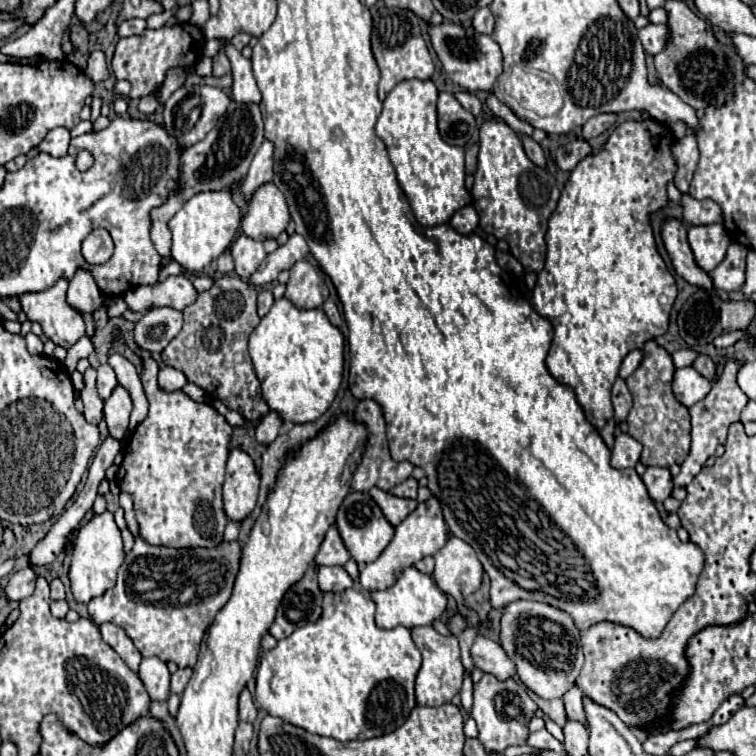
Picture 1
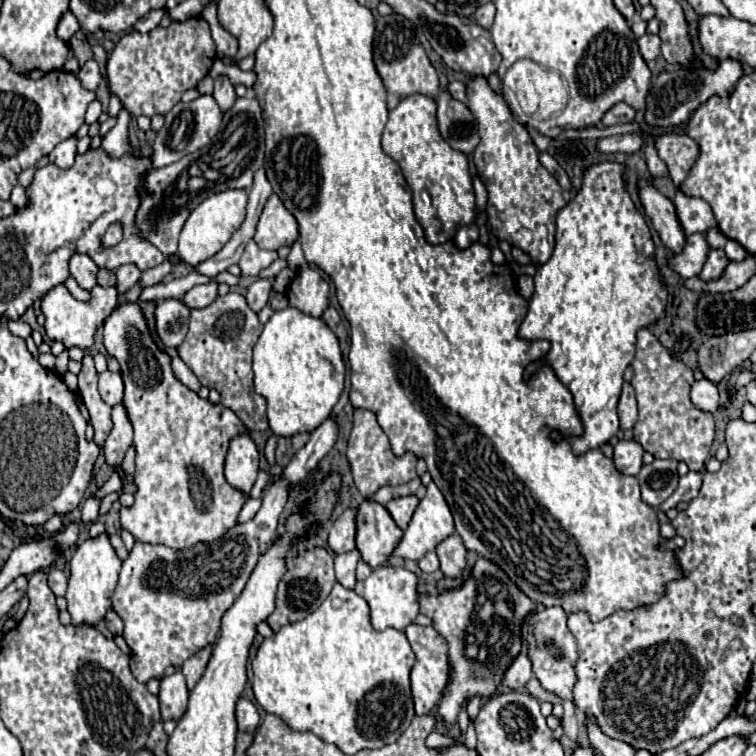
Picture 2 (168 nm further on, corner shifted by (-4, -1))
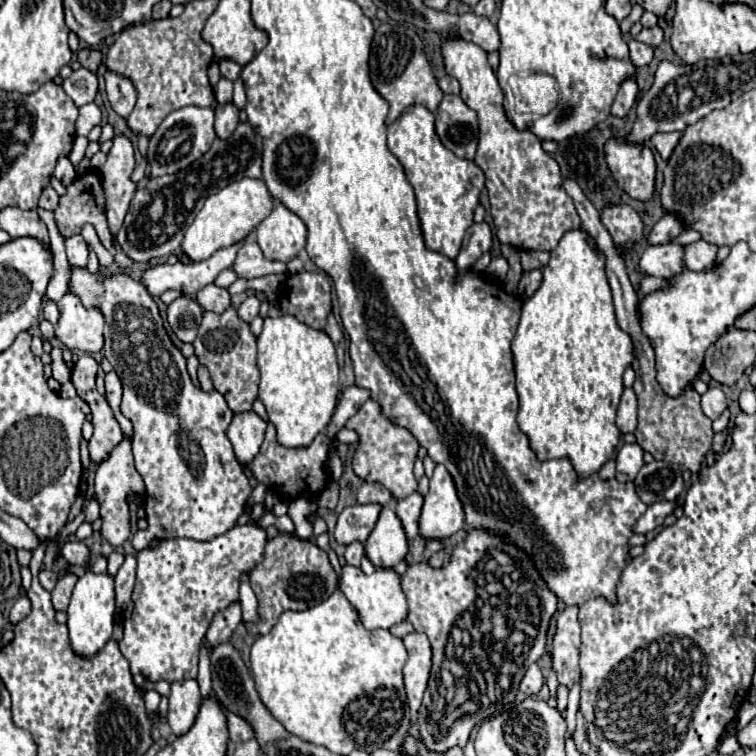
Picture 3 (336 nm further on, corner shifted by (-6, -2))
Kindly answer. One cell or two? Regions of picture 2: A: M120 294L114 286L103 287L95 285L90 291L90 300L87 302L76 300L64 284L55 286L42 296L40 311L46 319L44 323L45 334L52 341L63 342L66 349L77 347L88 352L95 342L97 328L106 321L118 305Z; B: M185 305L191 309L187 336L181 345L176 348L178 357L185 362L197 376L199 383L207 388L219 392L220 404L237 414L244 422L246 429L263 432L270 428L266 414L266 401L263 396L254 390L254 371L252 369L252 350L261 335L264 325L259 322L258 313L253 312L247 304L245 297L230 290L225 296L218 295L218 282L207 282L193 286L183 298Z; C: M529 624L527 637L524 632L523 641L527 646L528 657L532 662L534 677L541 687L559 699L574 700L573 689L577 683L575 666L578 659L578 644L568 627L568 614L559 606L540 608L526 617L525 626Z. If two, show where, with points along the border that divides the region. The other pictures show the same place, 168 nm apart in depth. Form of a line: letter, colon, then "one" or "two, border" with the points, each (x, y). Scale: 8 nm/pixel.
A: one
B: two, border (218, 295), (208, 305), (191, 309)
C: one

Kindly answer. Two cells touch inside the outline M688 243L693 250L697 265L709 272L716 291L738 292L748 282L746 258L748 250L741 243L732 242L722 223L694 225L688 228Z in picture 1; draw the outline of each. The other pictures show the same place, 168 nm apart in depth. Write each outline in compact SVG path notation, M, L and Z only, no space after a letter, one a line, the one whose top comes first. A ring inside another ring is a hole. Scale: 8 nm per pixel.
M722 223L694 225L688 228L688 243L697 265L705 271L713 271L725 259L731 238Z
M730 242L725 259L709 272L716 291L738 292L743 290L748 282L746 258L748 250L741 243Z

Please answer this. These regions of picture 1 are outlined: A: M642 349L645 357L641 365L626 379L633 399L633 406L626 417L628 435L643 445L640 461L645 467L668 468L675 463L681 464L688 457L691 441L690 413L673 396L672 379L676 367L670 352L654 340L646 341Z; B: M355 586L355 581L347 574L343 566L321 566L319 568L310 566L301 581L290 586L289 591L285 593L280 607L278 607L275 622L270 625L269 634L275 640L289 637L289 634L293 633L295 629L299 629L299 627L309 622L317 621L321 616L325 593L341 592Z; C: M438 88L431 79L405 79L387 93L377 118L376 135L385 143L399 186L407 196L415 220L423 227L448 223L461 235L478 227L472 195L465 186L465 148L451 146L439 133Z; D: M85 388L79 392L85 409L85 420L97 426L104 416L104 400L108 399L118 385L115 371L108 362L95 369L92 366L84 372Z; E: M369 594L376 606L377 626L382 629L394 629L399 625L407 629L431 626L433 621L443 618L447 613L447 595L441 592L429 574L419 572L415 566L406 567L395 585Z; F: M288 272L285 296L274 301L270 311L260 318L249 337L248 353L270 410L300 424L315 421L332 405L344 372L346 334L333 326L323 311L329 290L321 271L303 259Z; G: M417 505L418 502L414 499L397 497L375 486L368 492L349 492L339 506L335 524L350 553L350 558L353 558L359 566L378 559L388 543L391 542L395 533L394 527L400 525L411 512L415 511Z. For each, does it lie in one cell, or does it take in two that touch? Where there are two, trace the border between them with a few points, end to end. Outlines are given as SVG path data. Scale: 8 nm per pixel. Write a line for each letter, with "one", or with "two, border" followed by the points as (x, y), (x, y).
A: one
B: two, border (316, 568), (317, 586), (323, 594)
C: two, border (471, 204), (469, 203), (459, 208), (450, 217), (448, 222)
D: two, border (96, 369), (95, 389), (96, 393), (103, 400)
E: one
F: two, border (283, 296), (286, 296), (301, 308), (321, 308)
G: two, border (368, 491), (372, 500), (393, 527)

